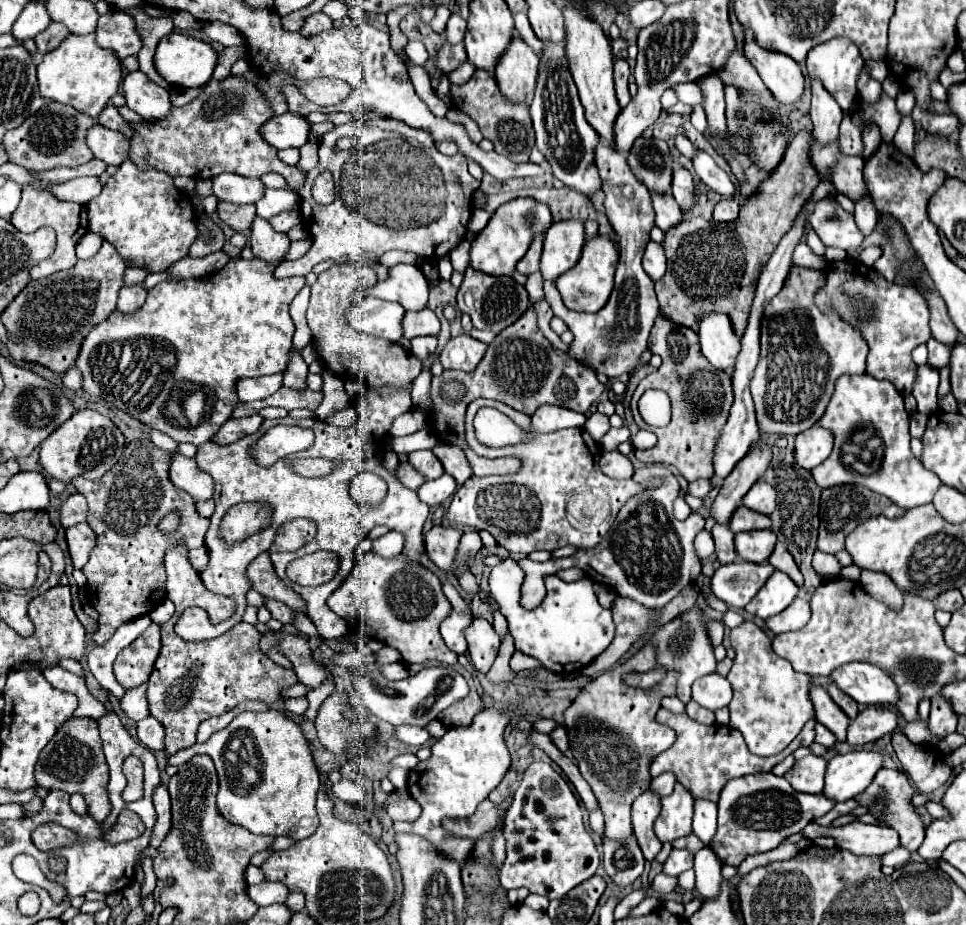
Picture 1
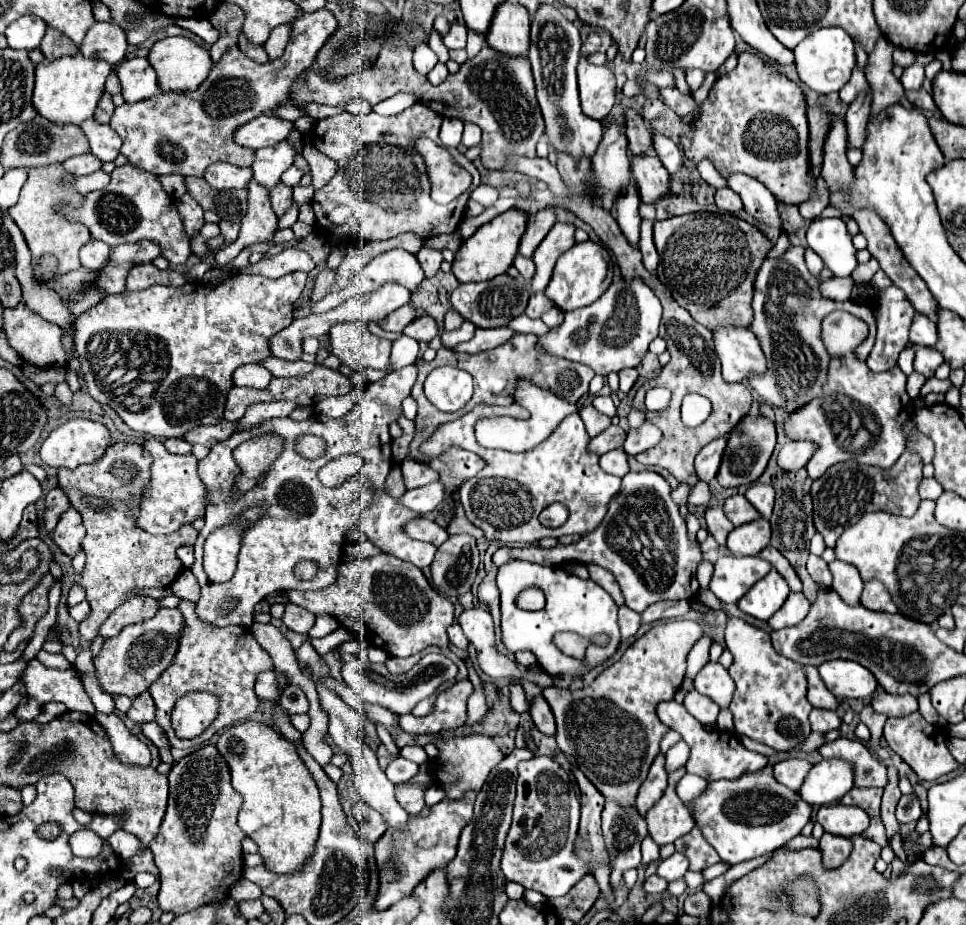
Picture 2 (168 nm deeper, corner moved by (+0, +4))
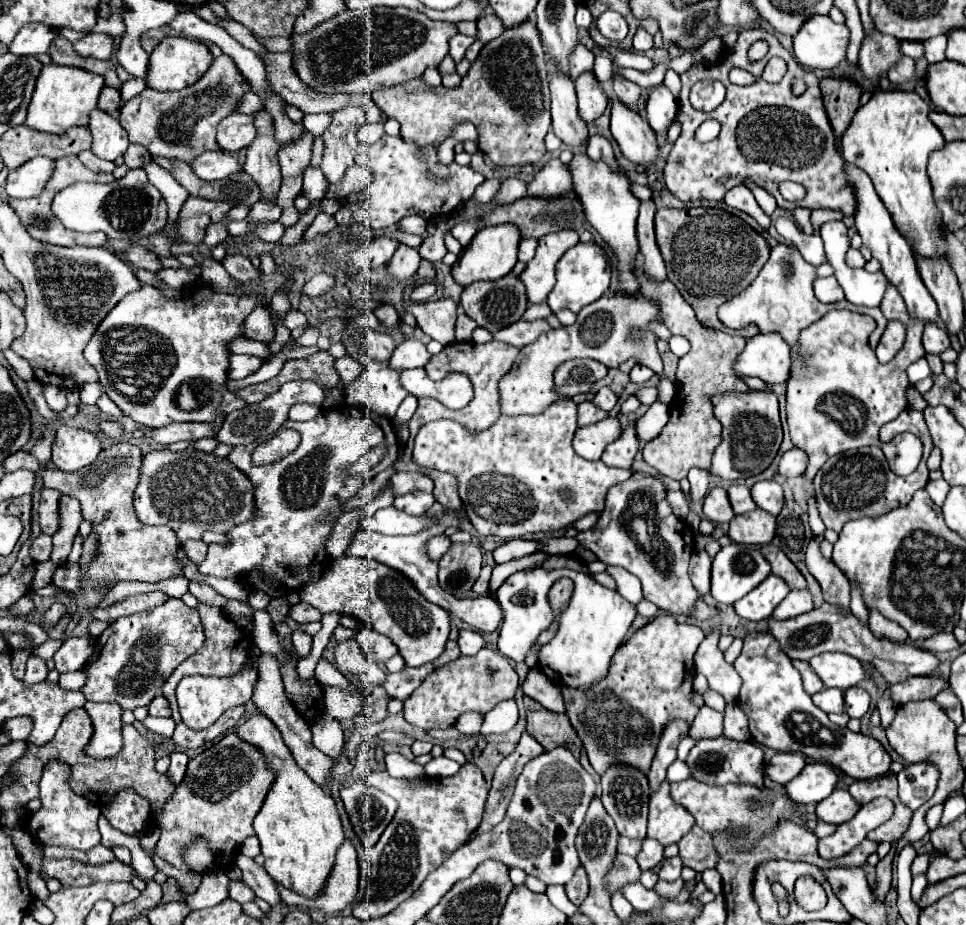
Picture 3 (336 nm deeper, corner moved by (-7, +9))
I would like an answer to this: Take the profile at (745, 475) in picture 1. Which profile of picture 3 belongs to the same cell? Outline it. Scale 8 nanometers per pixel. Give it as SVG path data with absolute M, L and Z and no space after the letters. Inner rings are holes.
M746 392L746 394L720 394L712 398L716 408L716 418L722 422L722 442L712 456L712 474L722 480L740 480L764 472L780 444L782 444L782 426L778 416L778 398L774 392Z

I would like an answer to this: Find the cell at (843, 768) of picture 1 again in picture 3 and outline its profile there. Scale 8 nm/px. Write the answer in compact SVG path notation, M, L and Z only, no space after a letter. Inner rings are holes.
M810 762L806 768L788 782L786 794L798 804L818 804L836 790L838 774L826 762Z

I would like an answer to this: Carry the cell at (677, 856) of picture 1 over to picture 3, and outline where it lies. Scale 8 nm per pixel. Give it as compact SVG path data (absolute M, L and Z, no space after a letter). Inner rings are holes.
M680 856L666 858L666 860L662 862L662 868L660 868L658 876L660 876L662 880L676 880L676 878L680 878L682 866L684 866L684 864L682 864L682 858L680 858Z

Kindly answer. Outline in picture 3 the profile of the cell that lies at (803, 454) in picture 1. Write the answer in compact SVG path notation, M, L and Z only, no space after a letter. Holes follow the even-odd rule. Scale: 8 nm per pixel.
M792 448L788 452L784 452L782 460L780 460L780 468L778 474L790 478L790 476L800 476L806 472L808 466L808 454L800 448Z

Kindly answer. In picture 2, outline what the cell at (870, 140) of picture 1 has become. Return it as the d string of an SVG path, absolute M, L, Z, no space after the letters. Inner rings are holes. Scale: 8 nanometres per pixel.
M881 37L879 41L875 41L875 49L869 53L865 77L867 77L869 85L873 87L871 115L877 115L887 105L899 103L899 99L905 95L901 81L895 79L891 73L893 49L895 47L889 45L889 41L885 37Z

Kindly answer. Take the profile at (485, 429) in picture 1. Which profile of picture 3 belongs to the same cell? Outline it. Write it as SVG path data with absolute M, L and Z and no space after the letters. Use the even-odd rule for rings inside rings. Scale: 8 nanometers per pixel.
M640 292L636 294L610 294L610 296L602 296L600 300L588 304L584 310L578 312L578 318L572 326L562 326L562 328L552 328L548 332L544 332L534 344L528 344L520 350L520 356L516 358L516 364L512 366L512 370L500 380L500 410L502 414L508 416L518 416L518 414L540 414L544 412L544 408L548 408L548 404L554 404L556 400L564 400L566 396L558 394L552 388L552 374L556 370L556 366L560 366L564 360L572 360L572 358L592 358L602 362L606 368L618 368L622 362L636 358L638 364L652 368L656 374L662 374L662 360L656 348L656 334L650 328L650 322L662 322L660 316L660 304L656 304L656 300L648 300L644 298ZM634 332L640 334L638 340L634 340Z

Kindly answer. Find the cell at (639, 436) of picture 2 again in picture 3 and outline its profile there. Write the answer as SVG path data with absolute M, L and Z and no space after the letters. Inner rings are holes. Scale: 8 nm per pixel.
M654 402L638 420L636 420L636 434L642 444L660 436L664 426L668 424L668 406Z

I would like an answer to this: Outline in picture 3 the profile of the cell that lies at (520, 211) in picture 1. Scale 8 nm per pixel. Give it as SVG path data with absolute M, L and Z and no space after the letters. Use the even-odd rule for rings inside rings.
M512 224L482 228L472 238L472 242L460 252L456 264L452 266L454 280L460 282L462 286L468 286L476 280L498 280L498 278L510 274L514 264L516 264L516 254L518 254L520 240L522 240L522 236L520 236L520 232L516 232L516 228L512 228Z

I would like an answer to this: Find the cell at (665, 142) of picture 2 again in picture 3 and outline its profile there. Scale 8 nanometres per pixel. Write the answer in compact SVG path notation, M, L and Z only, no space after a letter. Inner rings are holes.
M658 86L654 90L650 90L648 102L646 102L646 118L648 124L652 126L652 130L660 136L664 136L676 116L676 102L674 96L670 94L670 90L666 86Z

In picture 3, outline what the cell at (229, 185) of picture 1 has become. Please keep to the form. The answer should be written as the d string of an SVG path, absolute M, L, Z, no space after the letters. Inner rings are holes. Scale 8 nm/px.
M204 152L190 166L196 172L196 176L200 176L206 182L222 180L236 172L242 172L240 162L232 154L226 154L226 152Z

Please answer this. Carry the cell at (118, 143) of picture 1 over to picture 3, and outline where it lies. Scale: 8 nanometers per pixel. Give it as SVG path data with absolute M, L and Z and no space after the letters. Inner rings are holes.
M92 110L90 112L90 124L88 124L94 142L92 142L92 152L104 160L116 160L122 156L128 148L128 134L120 126L116 118L102 110Z

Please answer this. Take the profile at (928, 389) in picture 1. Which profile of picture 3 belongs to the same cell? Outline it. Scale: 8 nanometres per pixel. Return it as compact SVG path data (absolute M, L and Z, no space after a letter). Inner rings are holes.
M926 324L926 330L924 330L926 354L942 354L948 348L950 348L950 338L948 338L946 330L936 324Z

